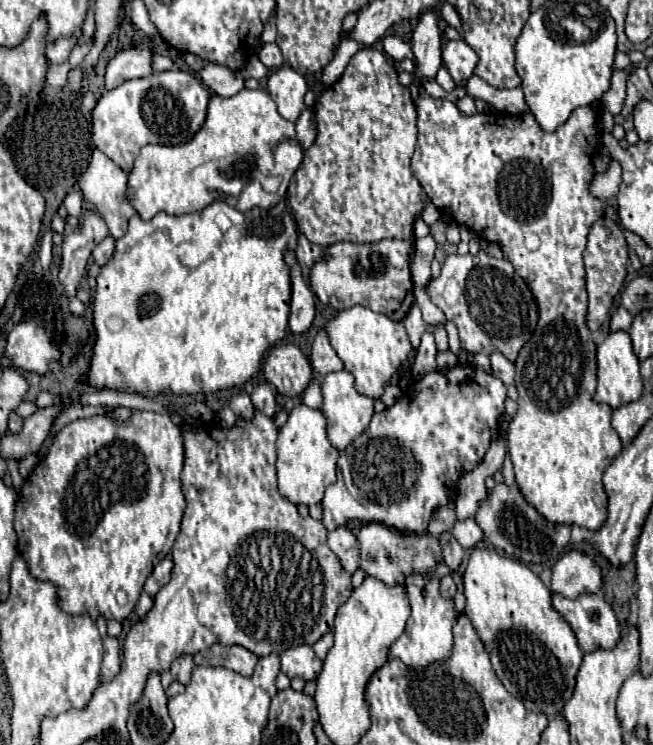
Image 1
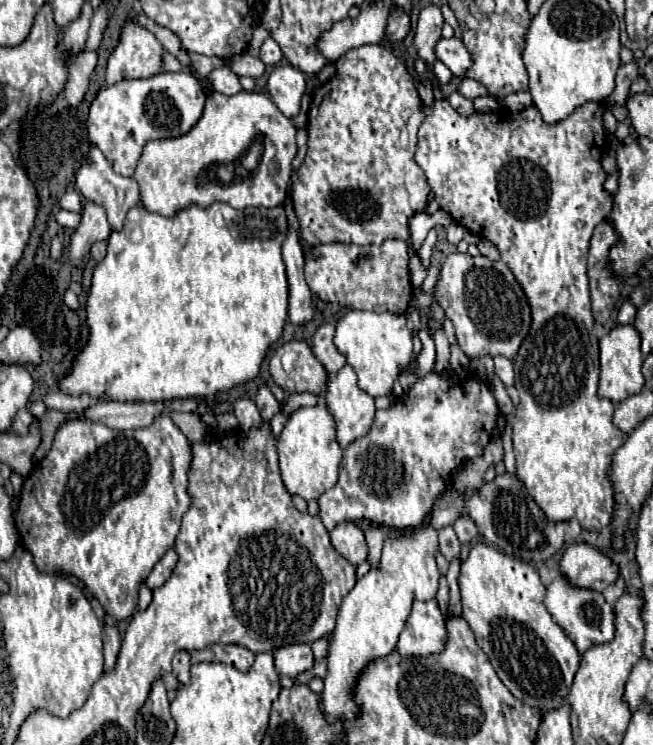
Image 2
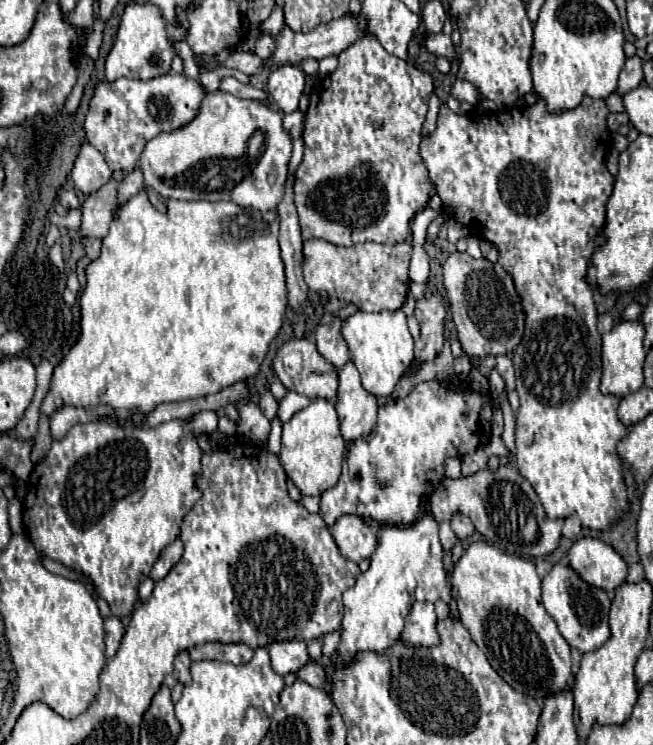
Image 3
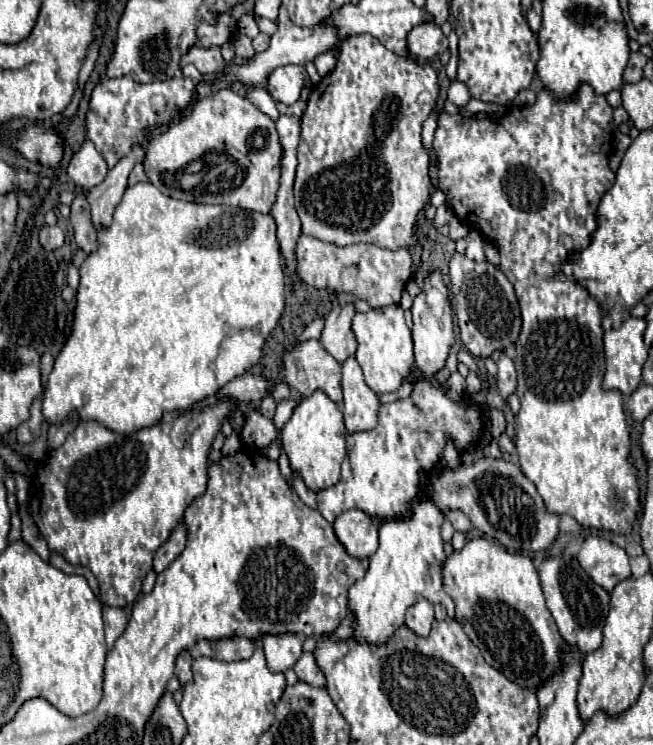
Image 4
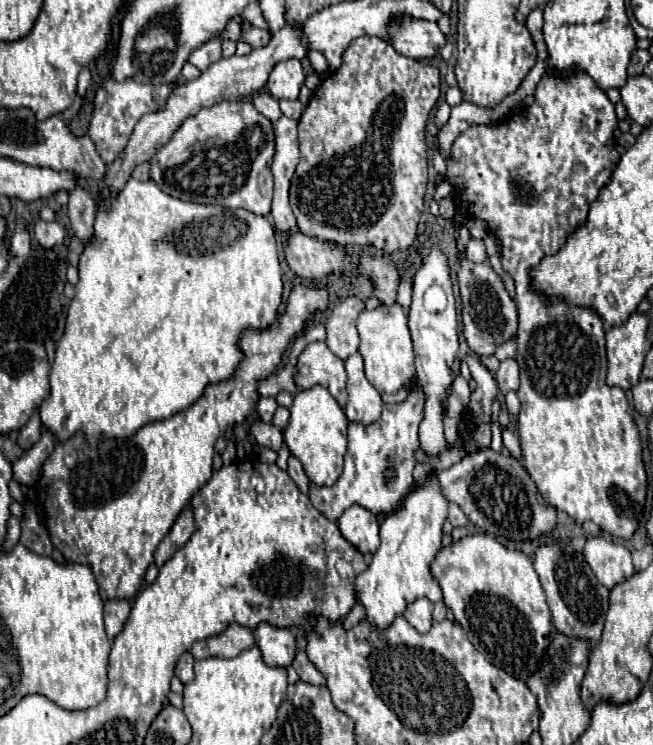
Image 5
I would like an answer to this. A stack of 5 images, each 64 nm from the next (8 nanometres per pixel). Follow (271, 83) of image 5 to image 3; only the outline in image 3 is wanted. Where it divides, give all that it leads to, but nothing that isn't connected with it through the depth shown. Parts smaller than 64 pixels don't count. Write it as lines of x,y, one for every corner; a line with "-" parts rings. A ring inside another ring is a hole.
280,66
268,78
270,100
282,112
294,112
298,108
298,98
304,90
304,72
300,66

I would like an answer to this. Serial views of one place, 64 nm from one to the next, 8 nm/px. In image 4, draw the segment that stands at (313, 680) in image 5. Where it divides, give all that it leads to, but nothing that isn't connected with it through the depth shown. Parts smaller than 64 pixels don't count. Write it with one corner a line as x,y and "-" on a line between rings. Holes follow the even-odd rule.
302,652
300,660
294,664
294,672
306,684
312,684
312,686
324,686
326,684
326,678
320,672
320,668
318,668
312,652

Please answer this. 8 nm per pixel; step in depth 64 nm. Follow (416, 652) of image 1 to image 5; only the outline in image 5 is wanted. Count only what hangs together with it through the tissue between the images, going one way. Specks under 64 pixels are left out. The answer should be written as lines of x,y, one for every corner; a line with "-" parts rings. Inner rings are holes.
418,598
412,604
408,604
408,608
404,610
404,618
420,632
428,632
430,630
430,622
432,622
432,602
428,598

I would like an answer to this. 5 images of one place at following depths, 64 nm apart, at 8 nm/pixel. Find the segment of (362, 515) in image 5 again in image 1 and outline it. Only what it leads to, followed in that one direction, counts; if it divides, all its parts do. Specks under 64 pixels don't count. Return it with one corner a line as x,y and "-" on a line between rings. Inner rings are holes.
338,526
336,530
328,532
328,546
340,558
342,566
350,574
354,570
358,570
358,566
360,566
360,544
356,540
356,534
350,528

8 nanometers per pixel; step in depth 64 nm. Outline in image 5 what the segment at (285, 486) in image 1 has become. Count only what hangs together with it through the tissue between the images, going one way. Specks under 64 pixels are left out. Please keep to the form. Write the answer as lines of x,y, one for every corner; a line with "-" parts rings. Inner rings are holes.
324,386
306,388
294,396
294,404
290,408
290,424
284,430
284,442
290,452
302,462
304,472
312,484
332,486
342,474
346,454
346,428
348,420
344,416
344,410

